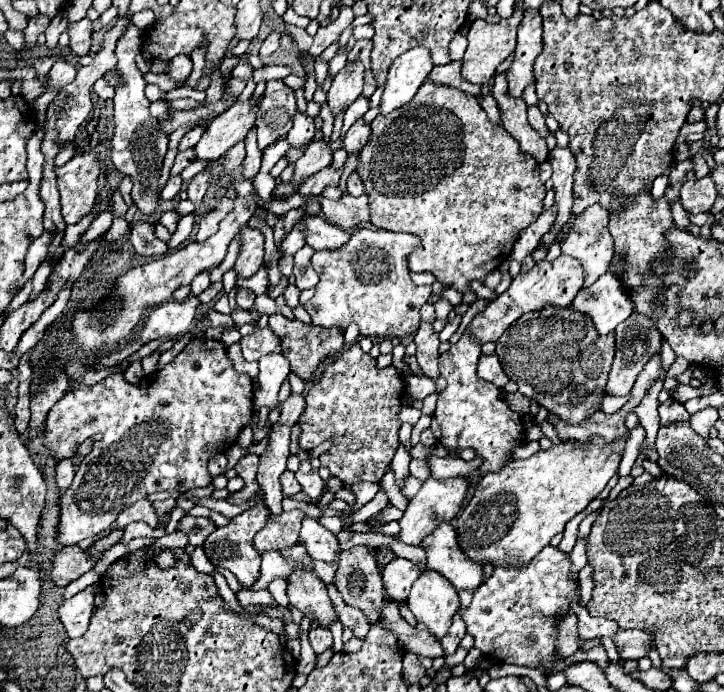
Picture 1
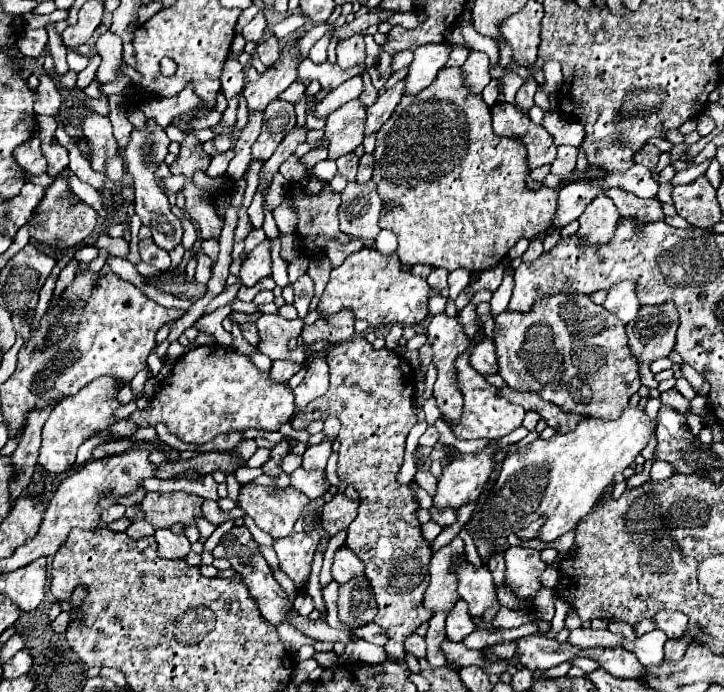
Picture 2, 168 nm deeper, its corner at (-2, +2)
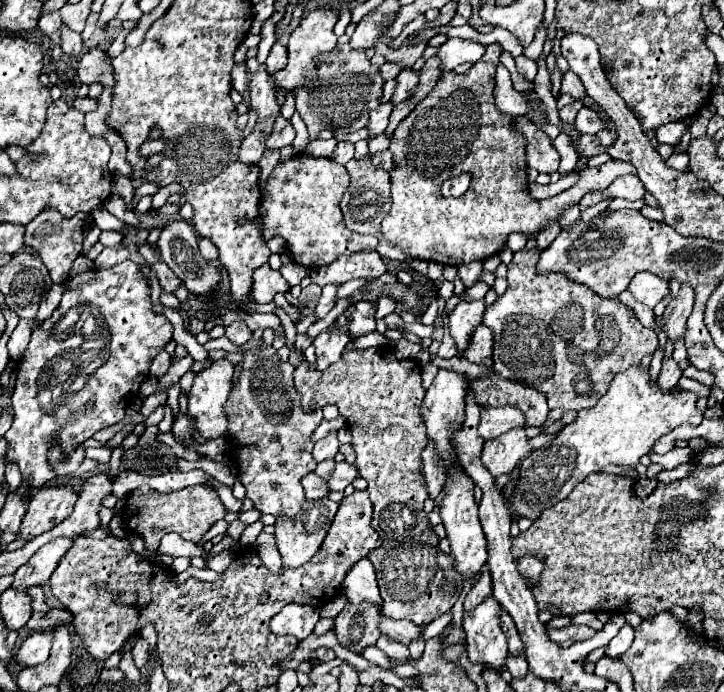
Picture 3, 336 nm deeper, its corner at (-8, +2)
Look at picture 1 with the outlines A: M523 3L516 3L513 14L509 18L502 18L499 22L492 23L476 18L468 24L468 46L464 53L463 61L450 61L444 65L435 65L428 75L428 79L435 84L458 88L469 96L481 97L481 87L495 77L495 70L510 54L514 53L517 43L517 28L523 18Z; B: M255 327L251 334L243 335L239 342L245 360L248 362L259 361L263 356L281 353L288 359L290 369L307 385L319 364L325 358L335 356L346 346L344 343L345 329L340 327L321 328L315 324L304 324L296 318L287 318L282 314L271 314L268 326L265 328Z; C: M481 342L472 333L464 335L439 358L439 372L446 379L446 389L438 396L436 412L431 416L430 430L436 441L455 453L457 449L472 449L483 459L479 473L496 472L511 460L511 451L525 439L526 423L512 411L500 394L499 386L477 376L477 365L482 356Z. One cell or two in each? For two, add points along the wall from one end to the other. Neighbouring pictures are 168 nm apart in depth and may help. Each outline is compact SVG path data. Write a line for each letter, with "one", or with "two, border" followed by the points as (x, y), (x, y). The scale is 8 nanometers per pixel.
A: two, border (463, 61), (460, 71), (461, 75), (480, 87)
B: two, border (267, 326), (276, 332), (282, 340), (282, 352)
C: one

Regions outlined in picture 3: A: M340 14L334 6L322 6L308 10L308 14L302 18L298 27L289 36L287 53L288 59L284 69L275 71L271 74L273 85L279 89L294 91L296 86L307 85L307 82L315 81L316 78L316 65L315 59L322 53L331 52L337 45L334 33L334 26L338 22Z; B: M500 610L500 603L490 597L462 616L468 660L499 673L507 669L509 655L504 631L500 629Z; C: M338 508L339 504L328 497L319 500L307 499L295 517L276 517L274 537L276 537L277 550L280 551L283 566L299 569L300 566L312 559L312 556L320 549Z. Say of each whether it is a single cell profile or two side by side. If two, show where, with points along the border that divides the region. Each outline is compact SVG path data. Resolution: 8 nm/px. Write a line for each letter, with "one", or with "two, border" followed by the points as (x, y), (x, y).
A: one
B: one
C: one

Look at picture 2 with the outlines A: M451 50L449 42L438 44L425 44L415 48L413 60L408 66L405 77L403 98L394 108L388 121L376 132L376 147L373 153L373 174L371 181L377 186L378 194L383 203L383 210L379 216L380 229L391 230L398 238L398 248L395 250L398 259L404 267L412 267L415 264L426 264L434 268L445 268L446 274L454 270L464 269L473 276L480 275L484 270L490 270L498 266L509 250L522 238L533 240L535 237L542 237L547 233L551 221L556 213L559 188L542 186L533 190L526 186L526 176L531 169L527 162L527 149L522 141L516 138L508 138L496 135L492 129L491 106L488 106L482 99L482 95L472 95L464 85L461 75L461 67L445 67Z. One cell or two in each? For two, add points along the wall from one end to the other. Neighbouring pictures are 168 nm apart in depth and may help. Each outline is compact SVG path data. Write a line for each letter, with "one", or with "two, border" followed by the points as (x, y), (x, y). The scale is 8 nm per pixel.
A: two, border (444, 66), (428, 85), (417, 93), (403, 96)

